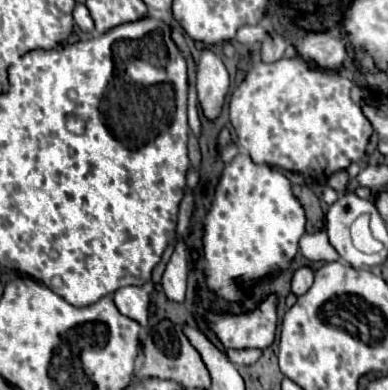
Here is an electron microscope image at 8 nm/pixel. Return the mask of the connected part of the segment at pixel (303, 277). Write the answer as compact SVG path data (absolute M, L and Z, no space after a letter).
M302 267L302 269L298 269L298 271L294 273L294 277L292 277L292 293L294 293L296 297L304 295L304 293L310 289L310 285L312 285L312 279L314 279L314 273L312 273L312 269L308 269L308 267Z

